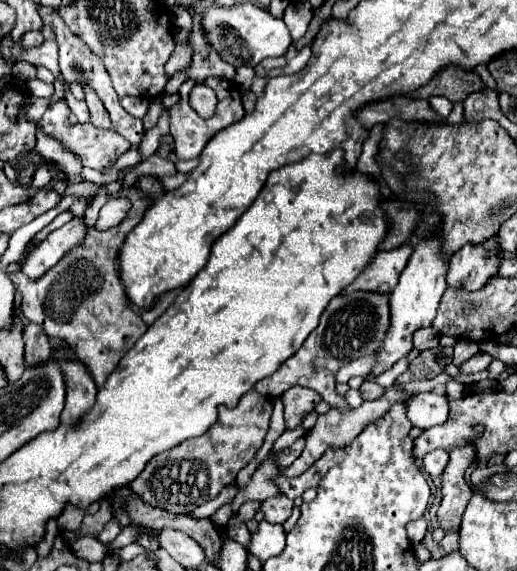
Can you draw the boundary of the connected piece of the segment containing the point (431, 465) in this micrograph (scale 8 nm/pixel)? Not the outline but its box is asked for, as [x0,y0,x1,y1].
[424,448,448,478]

